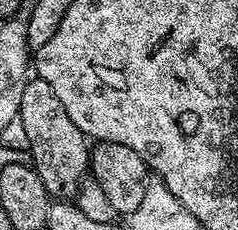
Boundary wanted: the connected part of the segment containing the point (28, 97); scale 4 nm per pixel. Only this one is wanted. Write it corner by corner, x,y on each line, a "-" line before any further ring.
39,78
30,79
23,90
19,115
27,130
31,163
39,178
43,178
43,186
50,197
72,197
89,172
90,141
81,133
79,126
75,126
75,122
67,118
67,110
63,110
63,102
59,102
55,90
51,90
51,86
47,86
47,82

